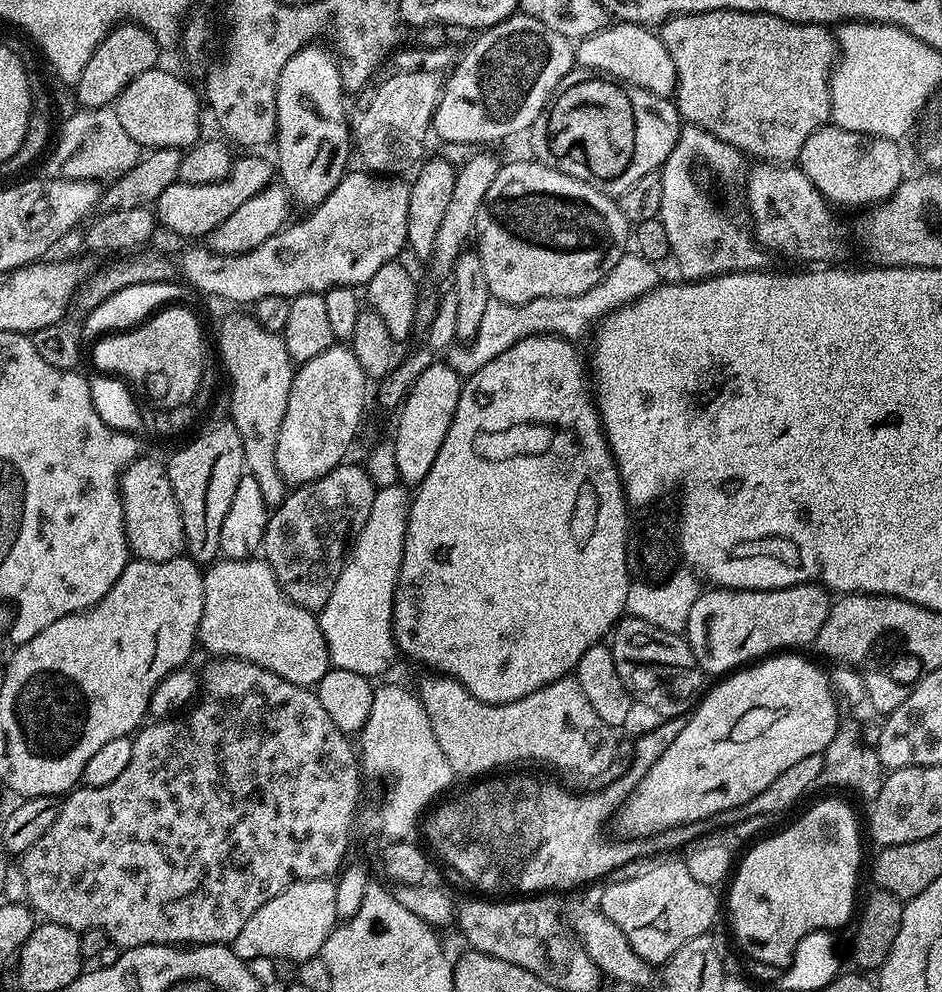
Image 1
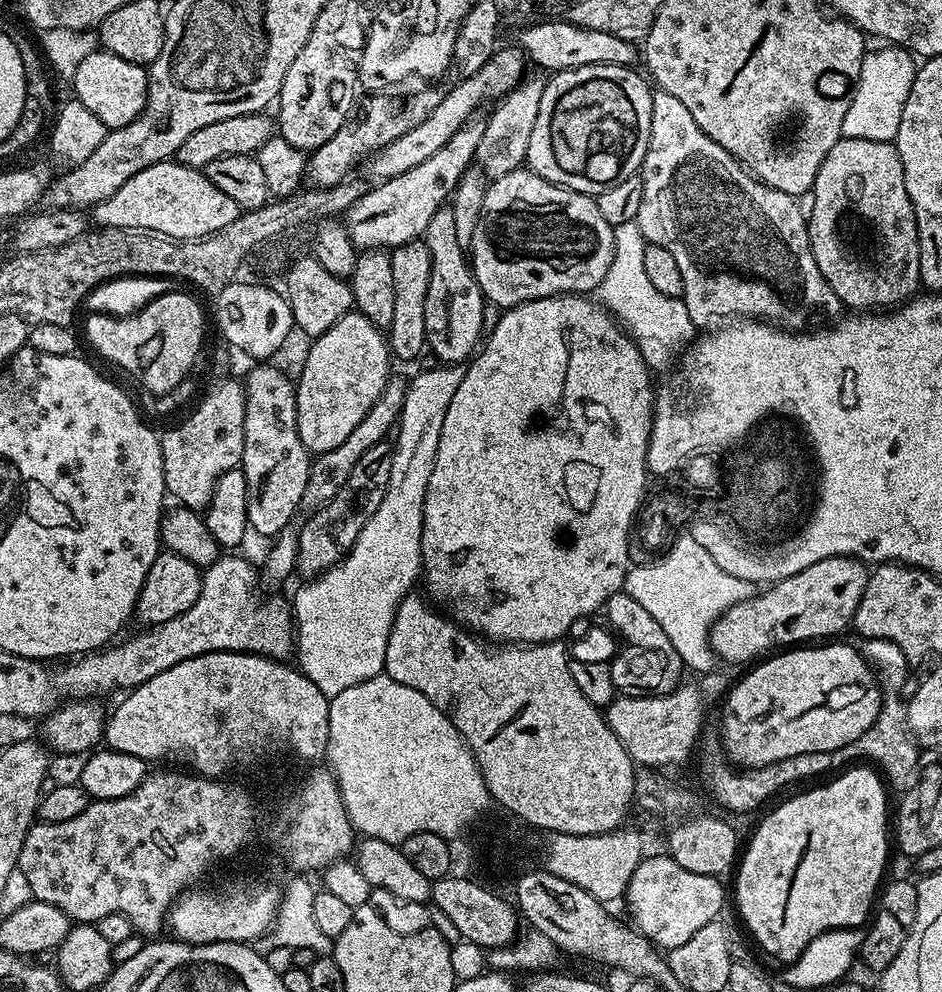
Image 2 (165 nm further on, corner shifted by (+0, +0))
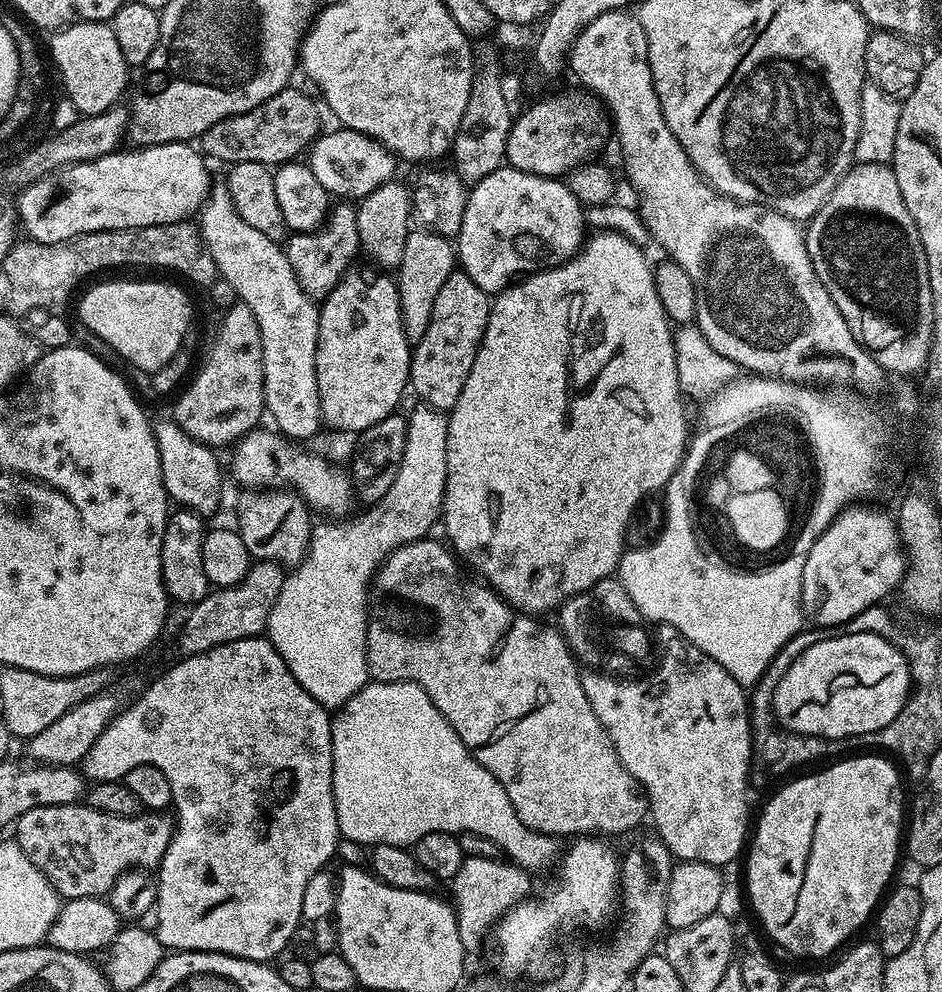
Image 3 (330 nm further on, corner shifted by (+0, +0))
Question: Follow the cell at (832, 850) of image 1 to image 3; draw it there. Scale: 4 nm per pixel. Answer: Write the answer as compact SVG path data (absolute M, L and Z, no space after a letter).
M866 754L837 759L829 763L829 768L800 776L778 789L769 798L760 821L755 821L746 848L748 896L761 926L778 947L808 960L820 960L839 944L847 945L867 920L869 923L889 887L896 855L902 852L906 800L904 804L901 773L896 773L895 766L883 760L883 755L862 755Z

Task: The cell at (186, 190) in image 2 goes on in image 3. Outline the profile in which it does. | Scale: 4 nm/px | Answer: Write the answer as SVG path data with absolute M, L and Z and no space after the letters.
M179 140L169 144L136 146L133 152L117 150L97 160L72 164L69 168L57 168L23 185L20 201L14 207L18 213L18 224L23 235L40 244L66 242L83 232L105 232L106 230L126 230L145 228L159 224L178 224L199 213L201 204L208 198L210 179L205 157L191 143Z

